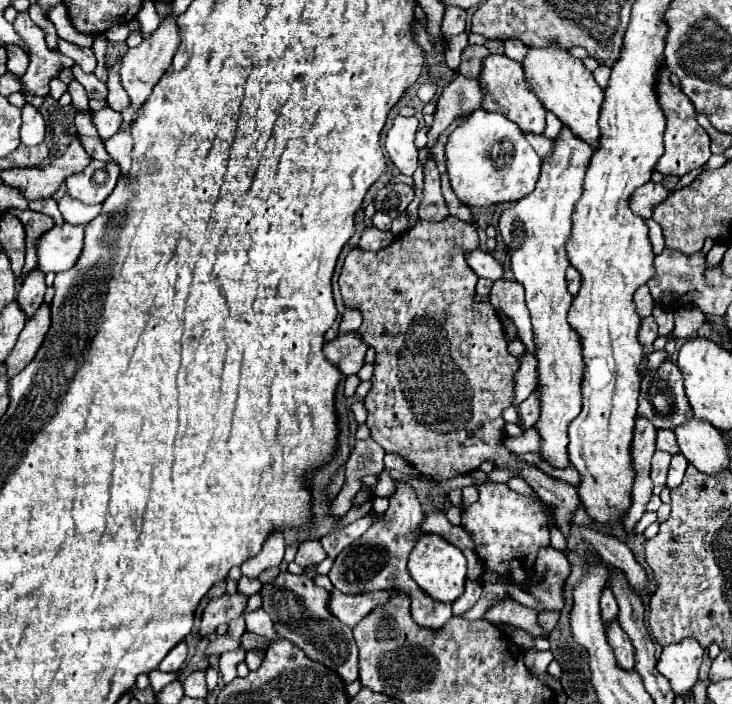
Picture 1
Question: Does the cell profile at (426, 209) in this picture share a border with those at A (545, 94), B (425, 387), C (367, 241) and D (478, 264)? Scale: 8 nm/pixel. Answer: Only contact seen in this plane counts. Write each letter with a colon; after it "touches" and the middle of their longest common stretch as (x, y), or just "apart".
A: apart
B: touches (433, 221)
C: apart
D: apart

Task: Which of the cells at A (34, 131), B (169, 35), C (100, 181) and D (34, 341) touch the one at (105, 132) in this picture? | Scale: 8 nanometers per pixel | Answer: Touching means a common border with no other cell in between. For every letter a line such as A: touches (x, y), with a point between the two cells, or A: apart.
A: apart
B: touches (120, 120)
C: apart
D: apart

